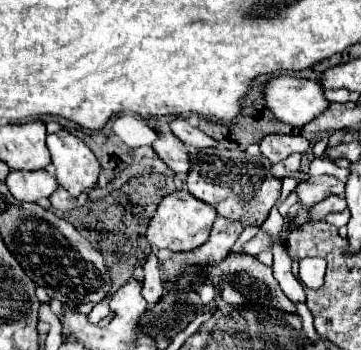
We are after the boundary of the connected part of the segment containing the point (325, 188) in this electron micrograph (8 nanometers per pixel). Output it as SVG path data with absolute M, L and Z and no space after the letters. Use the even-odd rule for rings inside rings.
M317 176L317 178L309 178L309 182L303 182L301 186L297 186L295 192L303 204L313 206L313 204L325 200L327 196L331 196L333 192L337 196L345 194L345 184L335 176Z

